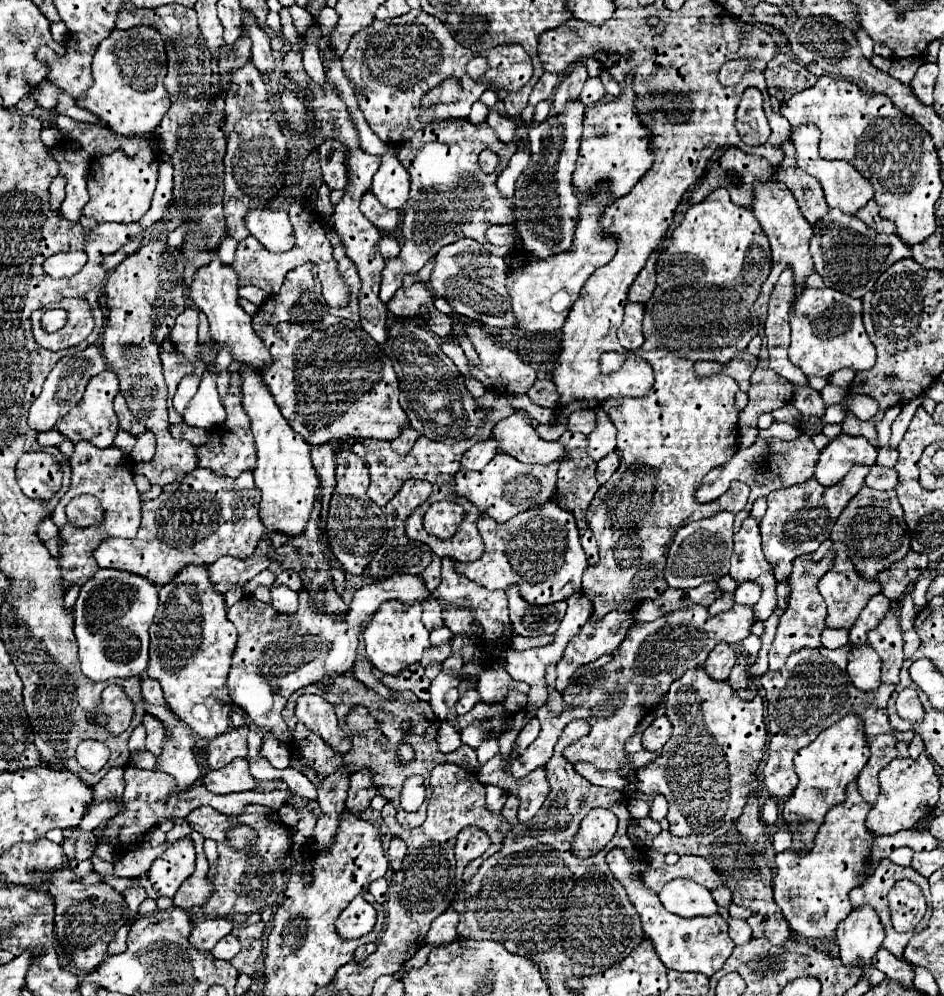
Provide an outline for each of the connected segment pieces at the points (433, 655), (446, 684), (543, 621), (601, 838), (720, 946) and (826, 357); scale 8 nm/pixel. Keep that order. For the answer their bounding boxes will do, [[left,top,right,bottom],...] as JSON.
[[423,636,453,666],[429,672,460,720],[507,586,567,638],[571,810,618,858],[607,848,733,976],[789,288,875,392]]

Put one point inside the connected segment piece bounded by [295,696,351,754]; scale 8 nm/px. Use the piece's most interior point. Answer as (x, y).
(319, 716)

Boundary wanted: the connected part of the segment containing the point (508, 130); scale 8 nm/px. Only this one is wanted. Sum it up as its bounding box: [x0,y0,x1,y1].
[487,110,517,142]

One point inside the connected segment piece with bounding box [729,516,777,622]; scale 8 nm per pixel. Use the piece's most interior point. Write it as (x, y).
(748, 564)

